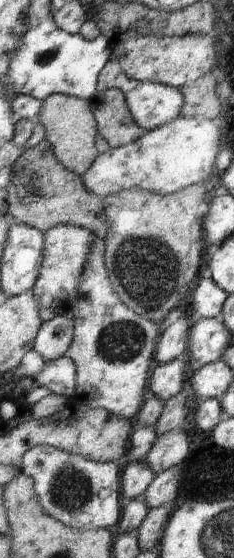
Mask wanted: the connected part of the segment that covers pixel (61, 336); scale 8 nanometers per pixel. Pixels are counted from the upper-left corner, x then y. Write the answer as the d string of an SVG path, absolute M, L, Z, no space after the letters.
M65 315L54 316L41 323L34 340L34 348L44 361L64 355L74 337L74 319Z

